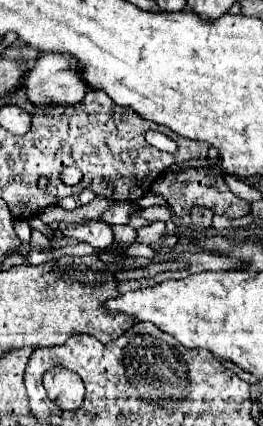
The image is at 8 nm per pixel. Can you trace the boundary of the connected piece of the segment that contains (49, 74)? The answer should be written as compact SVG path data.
M40 54L32 68L24 72L20 90L24 90L36 106L66 106L80 102L88 88L76 78L76 70L68 70L68 58L60 58L60 54Z

